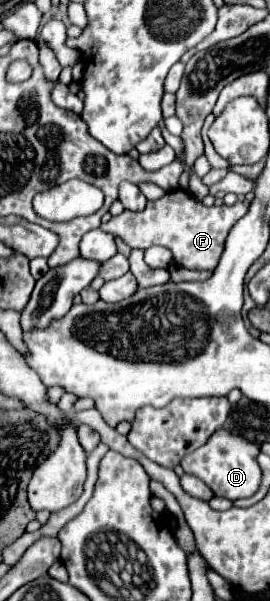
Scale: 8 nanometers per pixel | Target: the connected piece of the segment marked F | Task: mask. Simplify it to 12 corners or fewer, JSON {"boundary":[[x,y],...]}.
{"boundary":[[185,190],[125,210],[103,230],[215,270],[247,200],[207,208]]}

